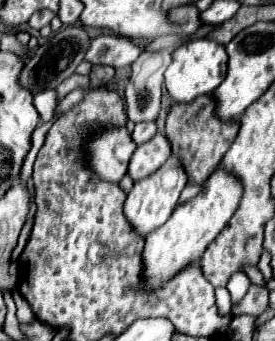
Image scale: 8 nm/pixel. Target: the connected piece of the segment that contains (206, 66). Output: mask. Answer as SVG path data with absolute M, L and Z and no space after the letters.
M195 39L191 43L187 43L187 45L181 45L173 53L173 61L167 67L167 71L165 71L165 87L167 87L169 95L177 103L191 103L199 95L213 93L217 89L217 85L223 83L225 73L227 73L227 53L225 53L225 47L219 45L217 41Z

